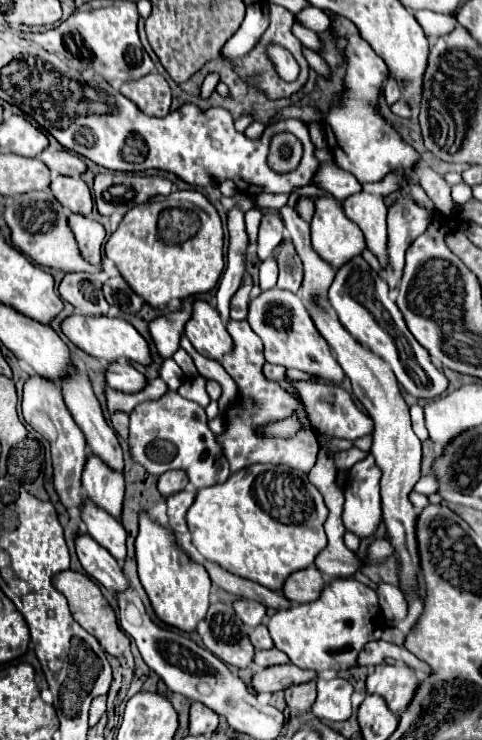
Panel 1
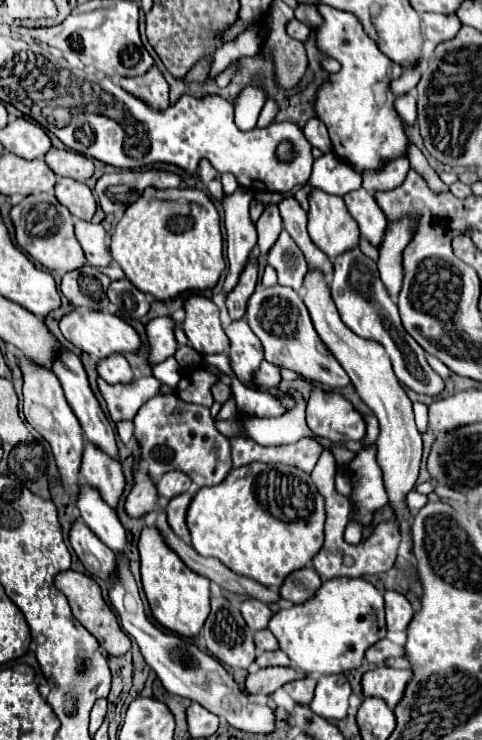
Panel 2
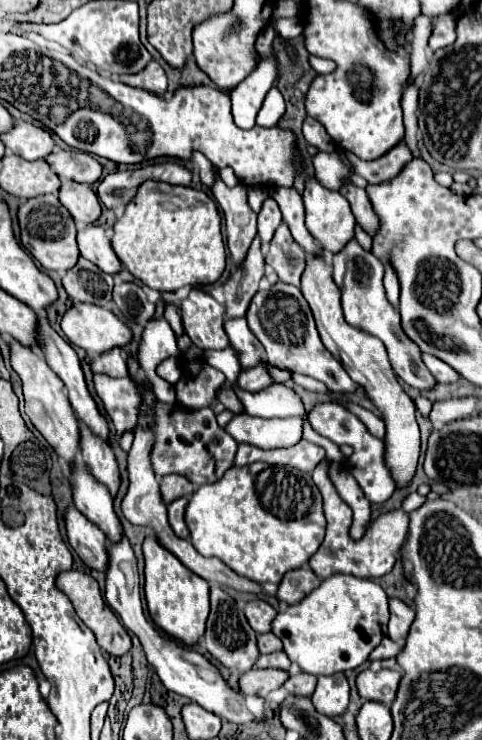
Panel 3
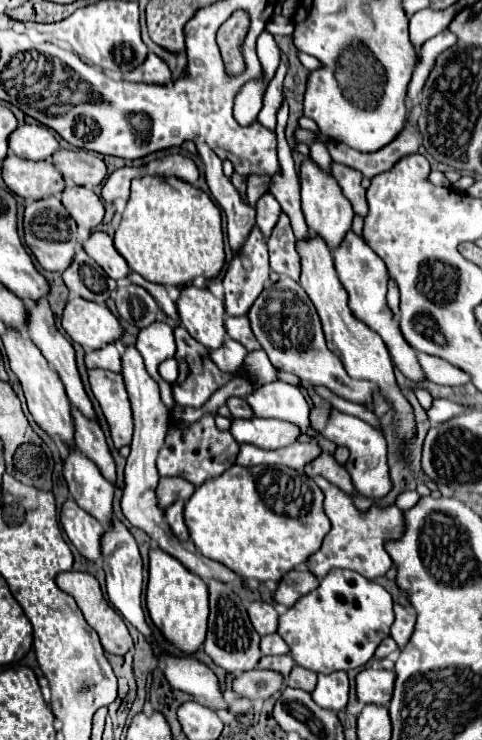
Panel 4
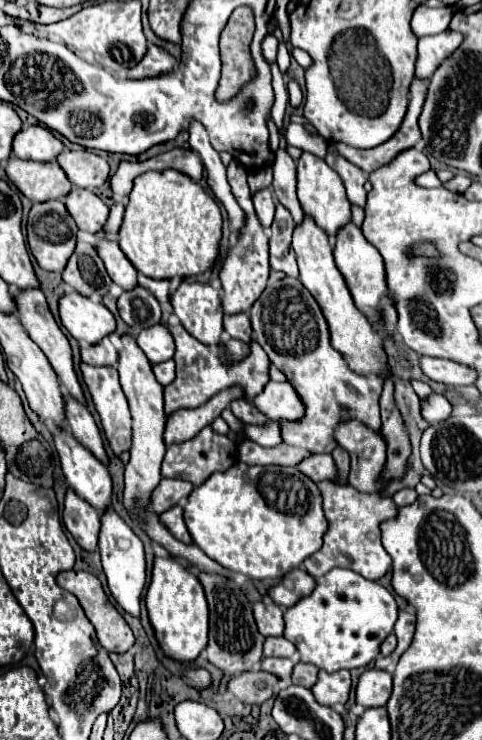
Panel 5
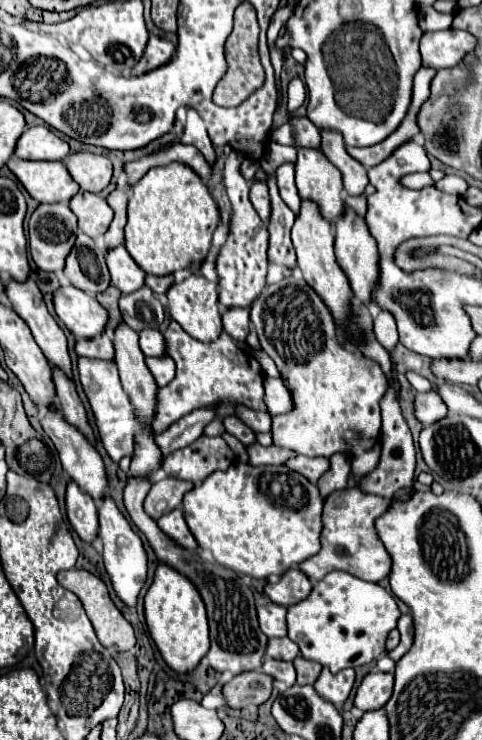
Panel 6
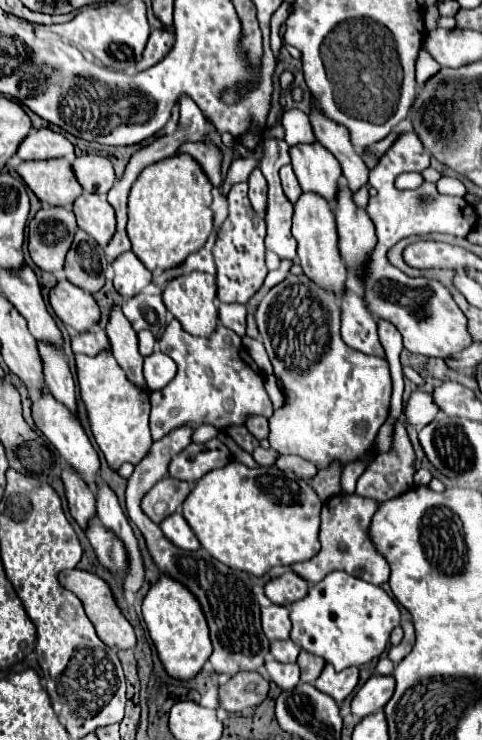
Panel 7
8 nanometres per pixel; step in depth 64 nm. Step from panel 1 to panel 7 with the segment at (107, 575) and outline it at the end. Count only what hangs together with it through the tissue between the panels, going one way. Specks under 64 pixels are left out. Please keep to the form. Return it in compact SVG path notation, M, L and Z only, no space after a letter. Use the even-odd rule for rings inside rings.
M64 468L62 482L64 482L64 488L66 488L68 510L70 510L72 518L78 522L78 526L82 530L86 530L88 522L96 516L96 496L84 484L84 480L76 472L72 472L70 468Z

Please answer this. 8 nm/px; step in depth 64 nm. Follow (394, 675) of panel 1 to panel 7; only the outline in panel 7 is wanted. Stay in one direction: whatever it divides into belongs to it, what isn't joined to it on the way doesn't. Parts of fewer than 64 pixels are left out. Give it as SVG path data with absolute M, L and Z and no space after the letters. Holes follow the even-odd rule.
M372 674L352 698L352 712L360 718L378 712L394 694L394 678Z

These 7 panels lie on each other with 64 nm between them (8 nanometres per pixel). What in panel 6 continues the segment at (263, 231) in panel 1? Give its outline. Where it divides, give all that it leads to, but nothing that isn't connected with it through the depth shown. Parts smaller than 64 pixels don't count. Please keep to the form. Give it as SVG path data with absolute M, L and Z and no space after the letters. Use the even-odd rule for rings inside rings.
M252 182L250 188L250 200L258 212L258 216L262 218L262 222L270 220L270 196L268 196L268 186L264 182Z

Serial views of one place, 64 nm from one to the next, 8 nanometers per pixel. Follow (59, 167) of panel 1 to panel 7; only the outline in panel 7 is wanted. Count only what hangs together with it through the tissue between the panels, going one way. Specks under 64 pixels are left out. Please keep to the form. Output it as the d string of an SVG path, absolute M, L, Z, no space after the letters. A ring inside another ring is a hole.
M92 154L78 156L72 162L72 170L76 174L76 180L86 192L100 194L100 196L106 194L116 180L112 162L104 156L92 156Z

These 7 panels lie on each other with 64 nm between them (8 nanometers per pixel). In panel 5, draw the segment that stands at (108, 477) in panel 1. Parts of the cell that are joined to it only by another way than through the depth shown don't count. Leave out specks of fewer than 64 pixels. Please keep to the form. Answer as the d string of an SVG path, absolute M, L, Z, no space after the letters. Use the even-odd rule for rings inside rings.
M64 394L66 396L66 418L68 418L68 428L72 432L72 436L84 446L88 448L102 464L108 466L108 456L106 456L106 450L104 450L104 440L102 440L102 434L92 418L92 414L76 400L70 396L70 394Z

